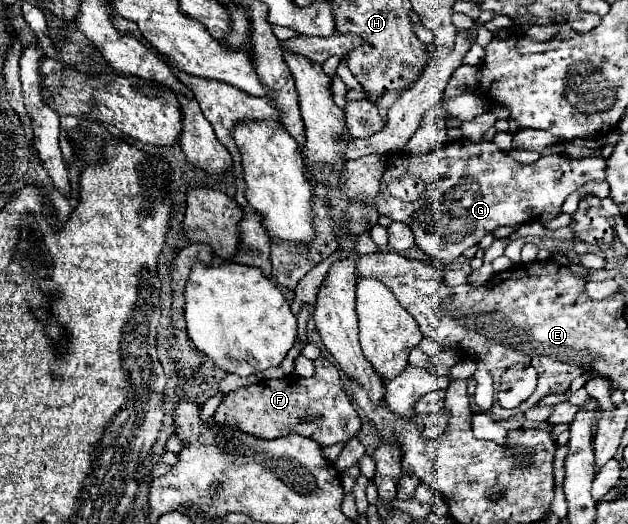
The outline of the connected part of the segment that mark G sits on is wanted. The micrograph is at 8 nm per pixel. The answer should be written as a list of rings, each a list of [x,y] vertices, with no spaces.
[[[405,152],[389,154],[383,176],[411,174],[425,180],[425,198],[415,202],[401,202],[389,194],[385,186],[373,200],[381,216],[407,224],[415,234],[415,244],[429,256],[439,260],[453,260],[465,248],[479,244],[479,240],[497,226],[531,222],[543,212],[559,210],[565,198],[589,180],[605,180],[605,158],[567,158],[565,154],[547,154],[533,164],[515,162],[507,152],[479,154],[467,160],[441,162],[423,156],[409,156]]]

